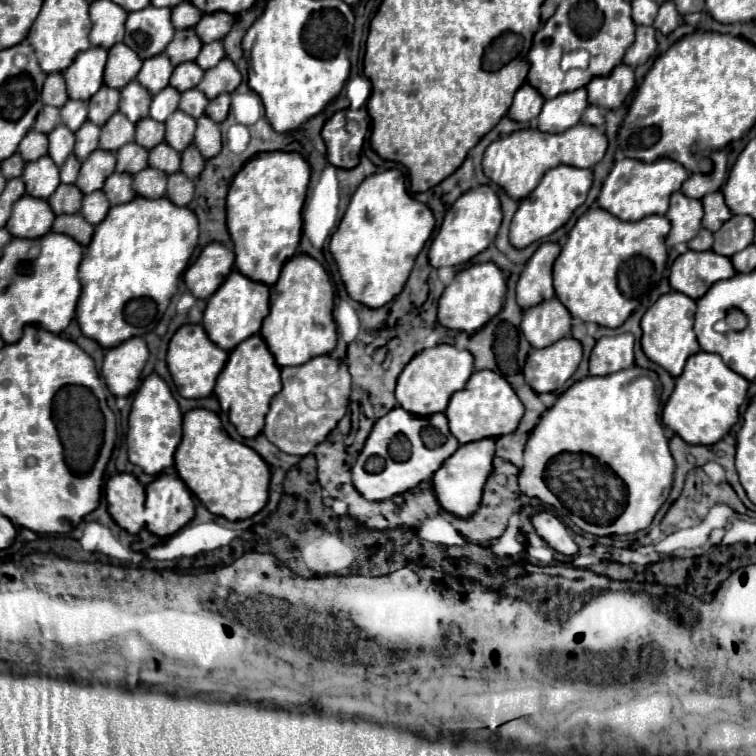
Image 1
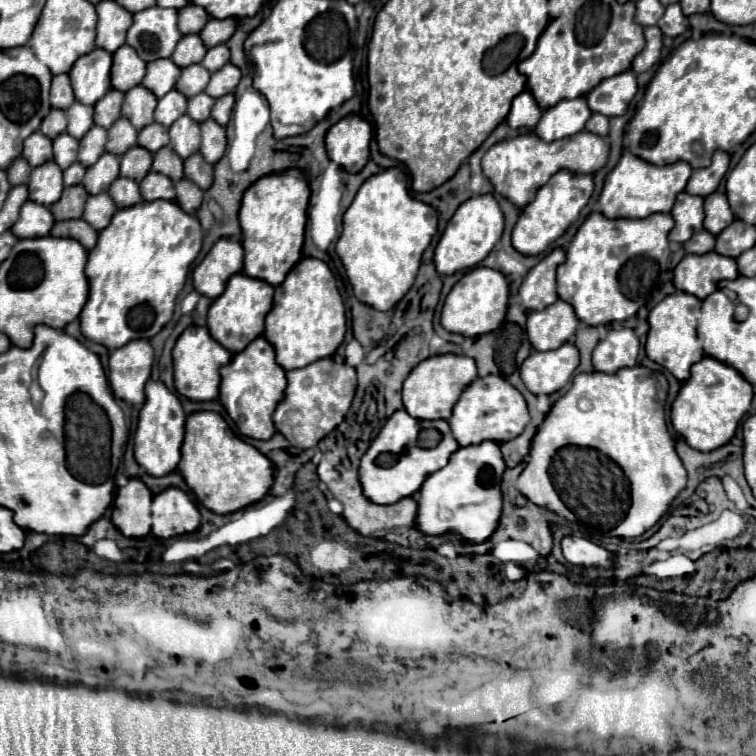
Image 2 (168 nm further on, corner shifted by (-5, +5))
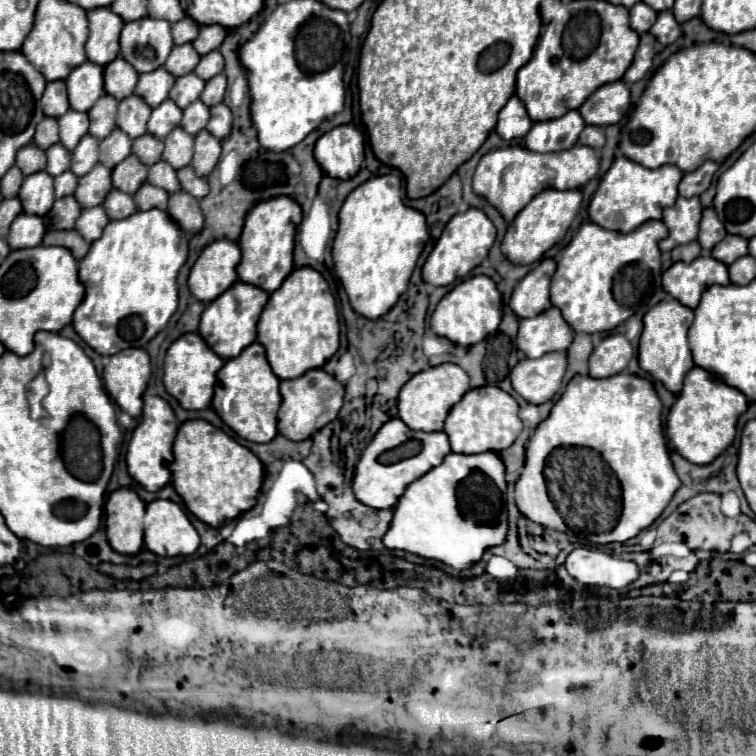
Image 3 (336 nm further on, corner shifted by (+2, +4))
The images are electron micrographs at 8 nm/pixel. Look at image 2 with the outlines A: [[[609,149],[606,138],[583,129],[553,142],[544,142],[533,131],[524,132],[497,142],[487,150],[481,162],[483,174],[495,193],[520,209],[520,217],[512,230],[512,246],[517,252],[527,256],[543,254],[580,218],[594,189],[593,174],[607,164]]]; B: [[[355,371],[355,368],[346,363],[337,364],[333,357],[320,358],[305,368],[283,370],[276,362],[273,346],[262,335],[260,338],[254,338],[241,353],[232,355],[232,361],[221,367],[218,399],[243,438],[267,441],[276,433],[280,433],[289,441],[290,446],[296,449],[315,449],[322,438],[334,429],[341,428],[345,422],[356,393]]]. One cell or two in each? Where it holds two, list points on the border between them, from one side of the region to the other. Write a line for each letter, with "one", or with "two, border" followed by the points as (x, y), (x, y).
A: two, border (592, 176), (560, 169), (535, 193), (533, 199), (520, 209)
B: two, border (286, 371), (286, 386), (283, 399), (275, 407), (271, 417), (277, 432)

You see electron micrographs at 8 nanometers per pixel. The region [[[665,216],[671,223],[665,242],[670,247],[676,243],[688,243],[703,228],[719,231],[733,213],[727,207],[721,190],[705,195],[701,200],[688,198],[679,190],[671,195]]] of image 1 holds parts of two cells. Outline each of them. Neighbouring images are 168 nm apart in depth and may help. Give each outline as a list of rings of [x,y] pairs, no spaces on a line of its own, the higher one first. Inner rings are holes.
[[[681,190],[671,195],[665,216],[671,223],[665,242],[668,247],[676,243],[688,243],[700,229],[703,229],[704,211],[701,200],[688,198]]]
[[[721,190],[705,195],[704,198],[701,199],[701,203],[704,211],[702,225],[705,229],[709,229],[712,232],[719,231],[723,223],[733,217],[733,213],[730,212],[730,208],[727,207],[724,194]]]

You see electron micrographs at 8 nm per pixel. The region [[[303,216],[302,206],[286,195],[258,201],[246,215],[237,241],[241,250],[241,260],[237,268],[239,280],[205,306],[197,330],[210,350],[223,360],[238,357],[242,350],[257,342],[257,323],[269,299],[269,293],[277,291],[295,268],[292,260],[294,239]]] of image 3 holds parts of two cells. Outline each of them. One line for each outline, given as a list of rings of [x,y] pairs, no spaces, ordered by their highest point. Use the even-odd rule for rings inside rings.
[[[286,195],[256,202],[246,215],[239,241],[237,241],[241,250],[241,260],[237,268],[239,280],[261,287],[268,294],[277,291],[283,280],[295,268],[292,260],[294,239],[303,216],[302,206]]]
[[[236,280],[222,295],[205,306],[197,333],[205,339],[210,350],[223,360],[238,357],[242,350],[257,342],[257,323],[268,299],[269,294],[261,287]]]

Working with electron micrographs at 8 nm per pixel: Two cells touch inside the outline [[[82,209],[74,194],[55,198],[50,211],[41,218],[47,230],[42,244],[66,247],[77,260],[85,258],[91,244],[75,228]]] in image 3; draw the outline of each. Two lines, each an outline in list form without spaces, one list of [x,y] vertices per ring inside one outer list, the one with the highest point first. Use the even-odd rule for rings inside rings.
[[[74,194],[55,198],[54,204],[42,216],[46,230],[69,230],[75,228],[76,220],[82,211],[81,204],[74,198]]]
[[[76,228],[69,230],[47,230],[42,244],[66,247],[77,260],[85,258],[91,245],[76,231]]]

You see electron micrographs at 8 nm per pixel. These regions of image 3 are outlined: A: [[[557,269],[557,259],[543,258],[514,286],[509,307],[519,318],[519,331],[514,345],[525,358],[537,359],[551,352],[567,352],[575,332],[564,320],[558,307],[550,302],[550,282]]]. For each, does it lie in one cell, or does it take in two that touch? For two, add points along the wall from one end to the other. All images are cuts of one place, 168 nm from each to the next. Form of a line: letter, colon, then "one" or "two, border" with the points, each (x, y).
A: two, border (551, 306), (546, 307), (537, 314), (519, 318)

